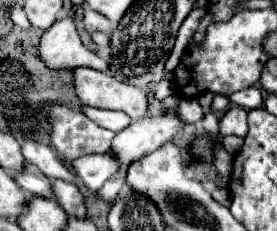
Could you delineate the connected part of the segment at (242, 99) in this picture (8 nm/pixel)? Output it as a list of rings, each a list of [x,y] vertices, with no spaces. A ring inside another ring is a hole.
[[[247,87],[247,89],[241,89],[237,93],[233,93],[229,97],[235,105],[243,107],[243,109],[255,109],[255,107],[261,107],[261,91],[257,87]]]

